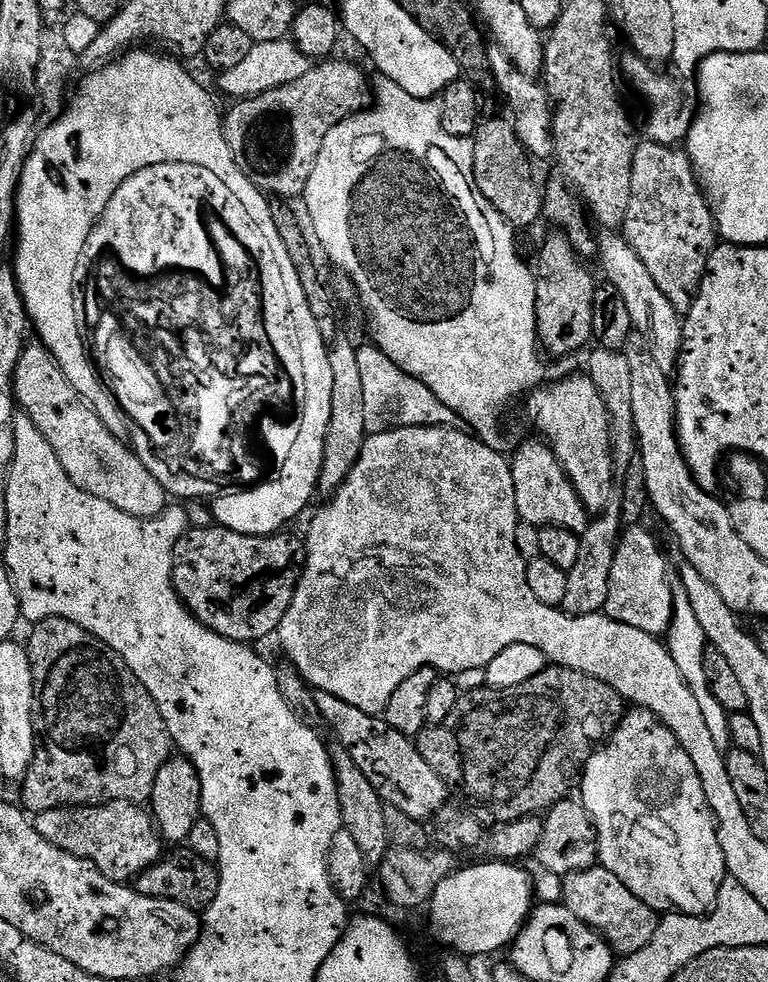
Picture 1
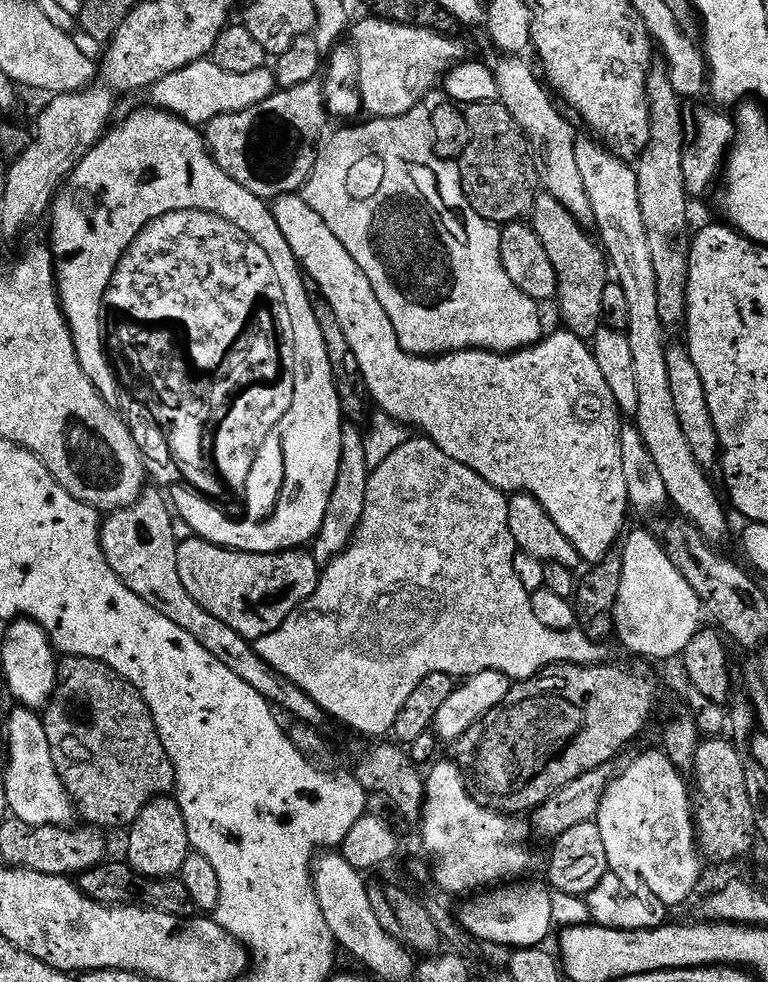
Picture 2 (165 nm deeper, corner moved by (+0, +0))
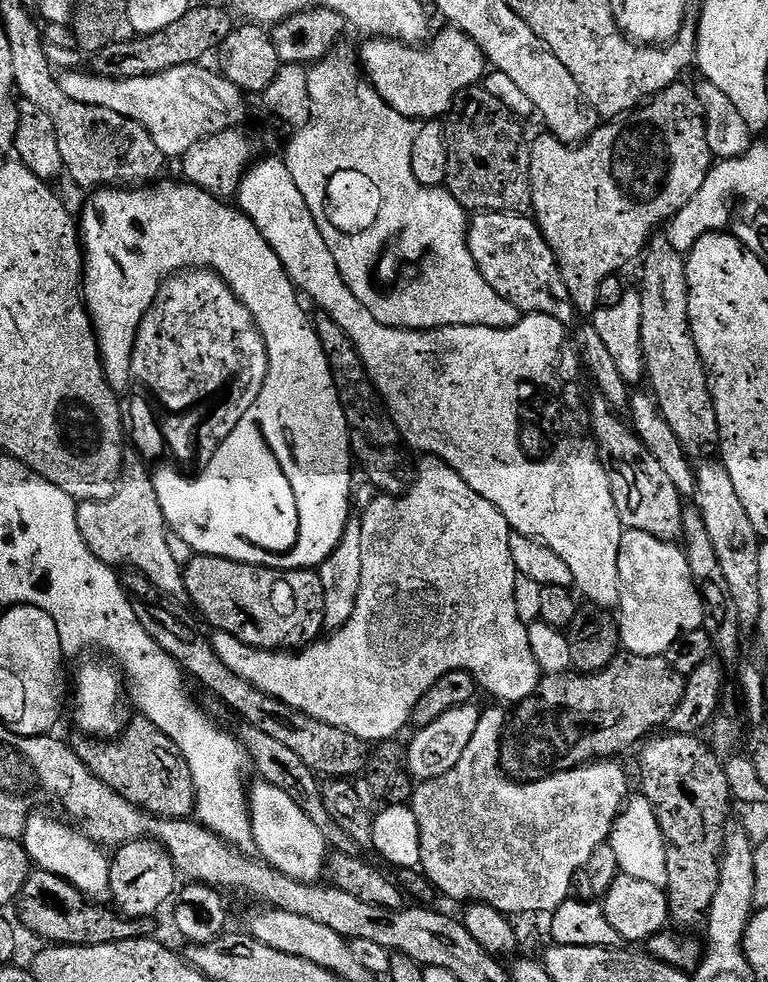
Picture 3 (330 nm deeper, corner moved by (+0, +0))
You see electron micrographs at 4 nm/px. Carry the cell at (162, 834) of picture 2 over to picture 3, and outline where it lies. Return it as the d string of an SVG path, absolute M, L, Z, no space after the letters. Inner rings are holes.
M135 840L129 844L121 844L115 849L110 863L112 869L108 890L111 899L116 899L115 907L133 920L155 917L155 912L164 903L167 905L178 891L176 867L172 865L170 854L156 840Z

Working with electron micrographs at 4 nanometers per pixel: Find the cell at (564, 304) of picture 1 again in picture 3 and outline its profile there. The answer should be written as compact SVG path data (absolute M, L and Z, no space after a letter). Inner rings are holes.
M674 83L664 92L659 92L651 102L645 103L627 114L617 115L618 118L613 124L601 123L600 127L595 128L588 135L587 140L579 146L564 144L557 136L551 134L543 134L544 136L531 141L532 212L534 213L536 225L540 227L540 233L544 235L546 242L552 247L552 253L556 255L556 261L562 274L562 282L570 294L570 302L576 307L577 313L591 314L596 311L598 307L598 286L602 286L602 282L606 282L608 276L623 273L623 268L636 255L637 259L647 249L654 233L659 229L656 227L659 224L660 227L667 225L668 221L678 214L678 210L682 210L682 206L686 206L686 202L690 202L690 198L694 198L694 194L698 194L698 190L702 190L702 182L706 182L708 171L710 171L714 163L714 157L710 146L706 142L704 107L698 102L695 87L691 83L689 85L684 83Z

